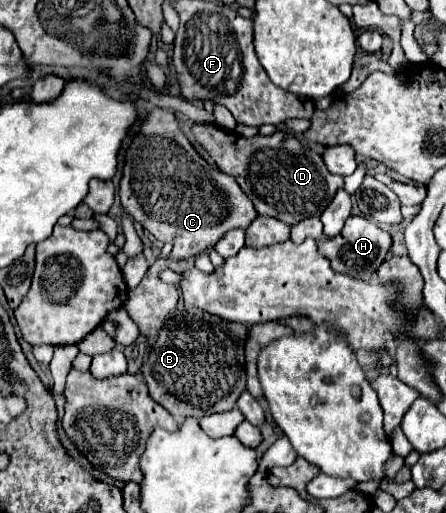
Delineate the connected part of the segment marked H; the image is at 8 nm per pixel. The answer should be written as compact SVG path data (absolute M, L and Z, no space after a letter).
M349 216L345 222L345 228L341 230L339 236L333 236L325 242L319 242L319 252L329 258L331 268L335 272L353 276L353 278L361 278L365 282L371 280L371 276L375 276L377 268L383 264L383 260L387 258L389 250L391 250L391 236L389 232L381 230L375 222L363 218L363 216Z

